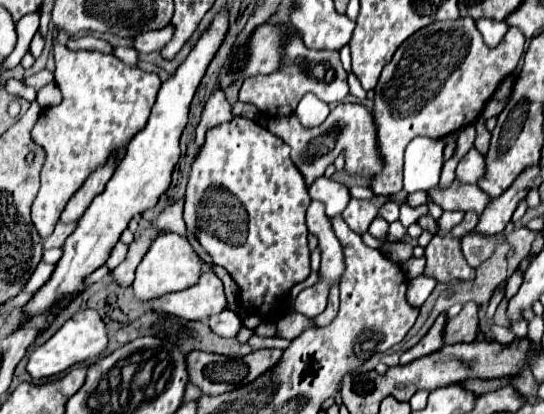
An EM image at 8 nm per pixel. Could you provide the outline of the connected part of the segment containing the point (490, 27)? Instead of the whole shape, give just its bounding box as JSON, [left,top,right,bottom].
[475,17,507,47]

